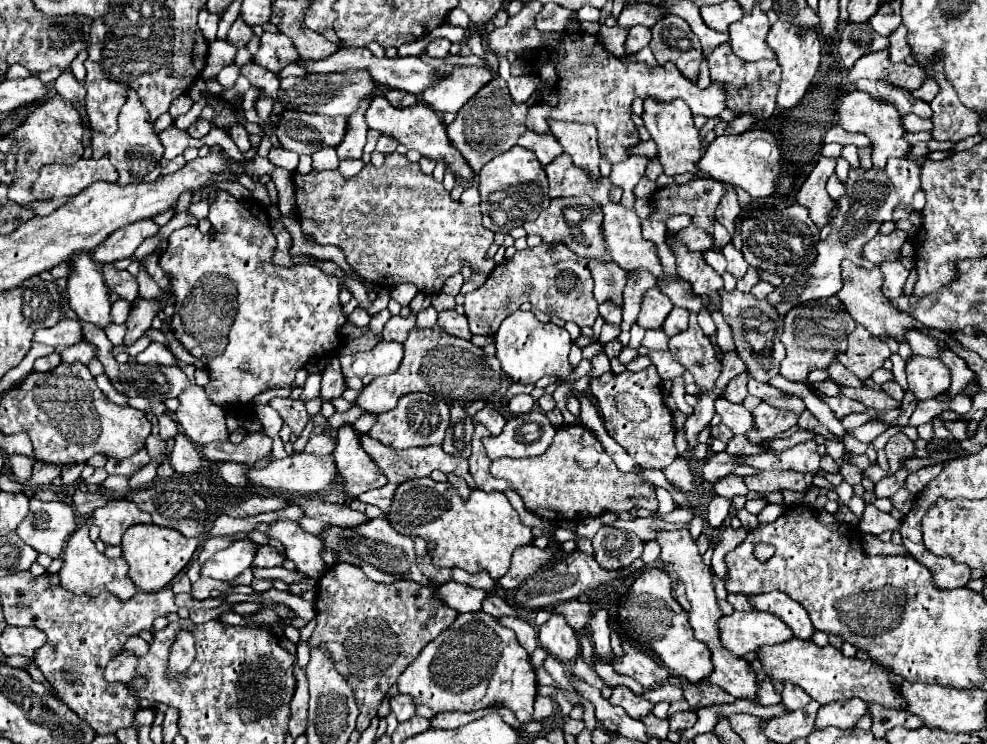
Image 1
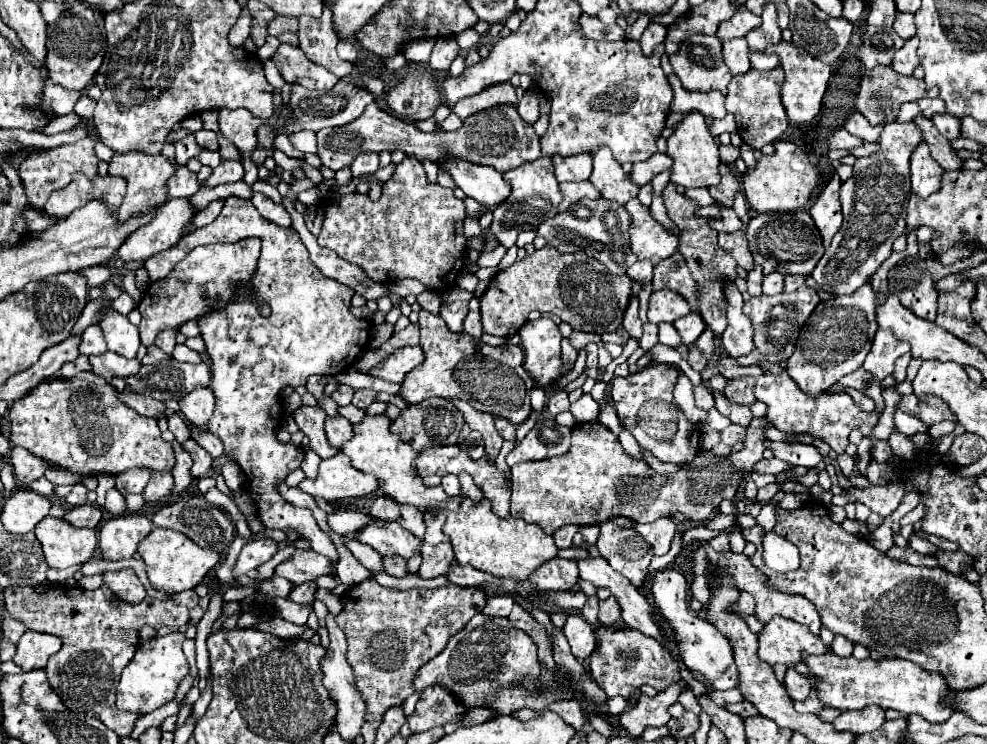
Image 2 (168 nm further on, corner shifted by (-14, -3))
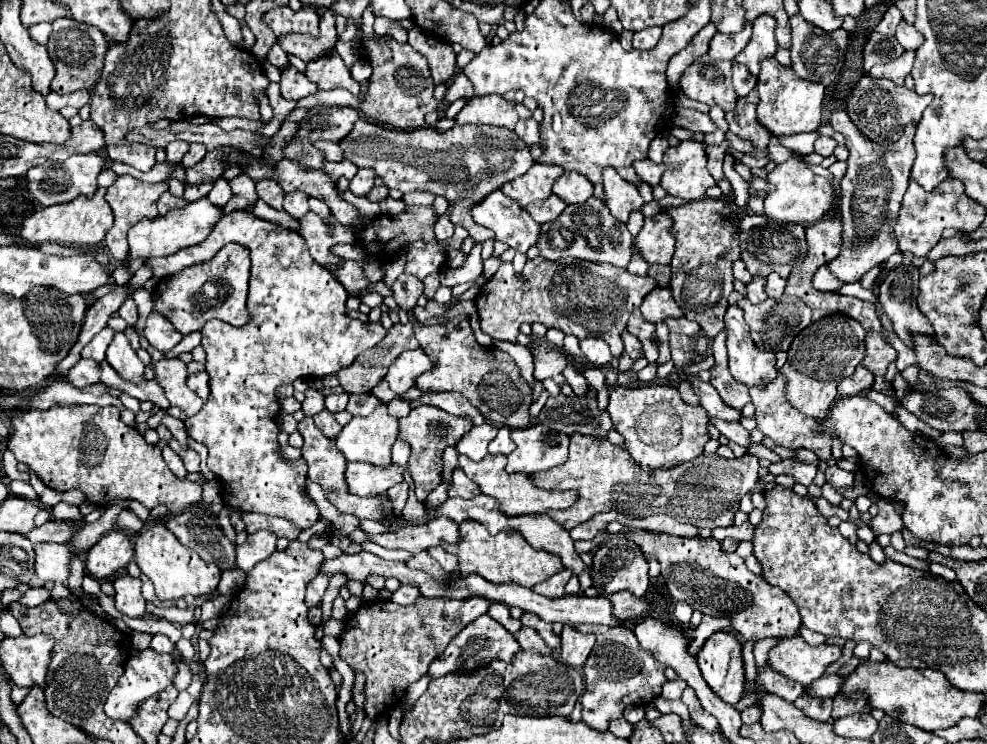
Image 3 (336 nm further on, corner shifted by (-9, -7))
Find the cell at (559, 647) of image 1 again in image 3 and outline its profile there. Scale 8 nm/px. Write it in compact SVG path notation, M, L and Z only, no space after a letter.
M564 626L564 630L562 630L562 646L560 646L562 660L566 664L570 664L572 668L582 668L588 654L592 652L594 642L596 640L594 640L592 634L582 634L582 632L576 632L570 626Z

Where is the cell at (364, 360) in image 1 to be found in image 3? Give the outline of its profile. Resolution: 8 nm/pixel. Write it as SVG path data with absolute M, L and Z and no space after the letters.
M408 350L402 352L386 374L386 382L396 394L404 394L408 388L416 384L416 378L432 368L432 360L424 354L424 350Z

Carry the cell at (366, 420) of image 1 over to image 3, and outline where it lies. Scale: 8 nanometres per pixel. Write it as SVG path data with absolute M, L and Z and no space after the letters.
M396 396L392 402L388 402L388 412L392 414L392 416L396 416L396 418L404 418L404 416L408 416L410 414L410 400L404 400L404 398L400 398L400 396Z

